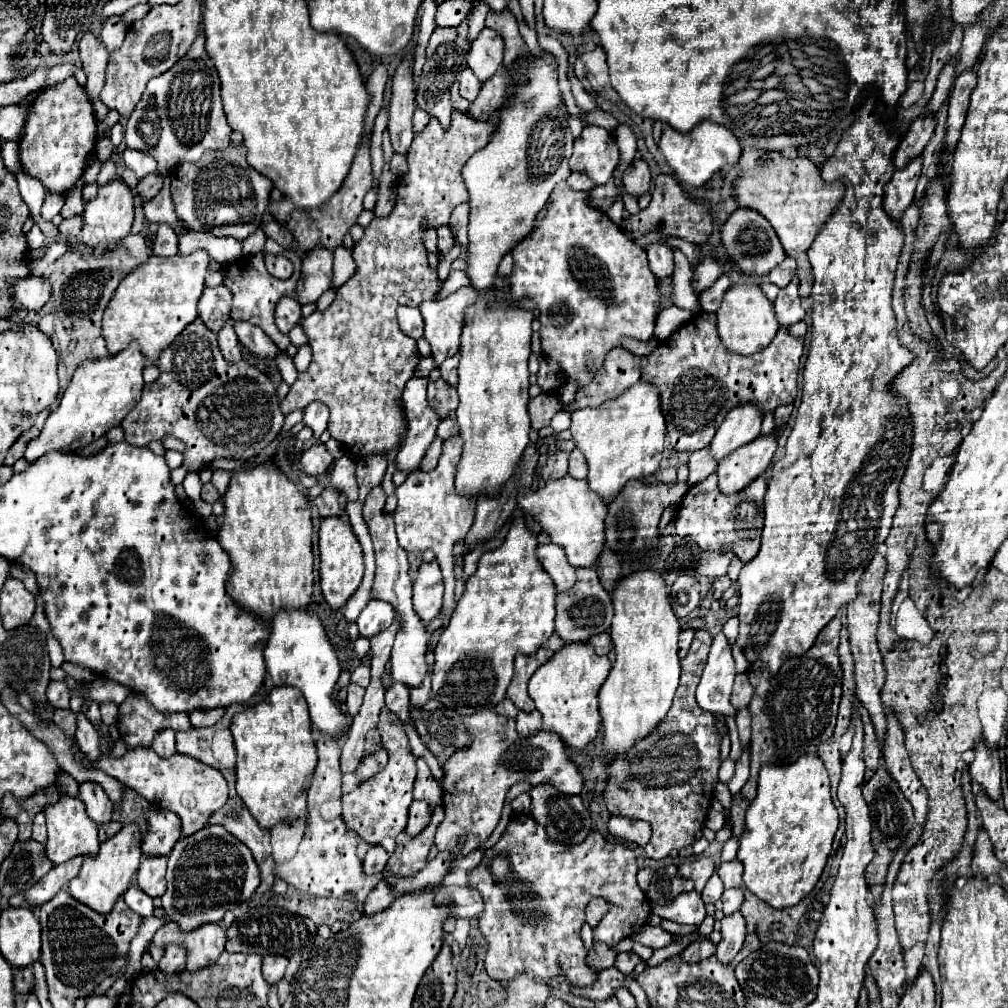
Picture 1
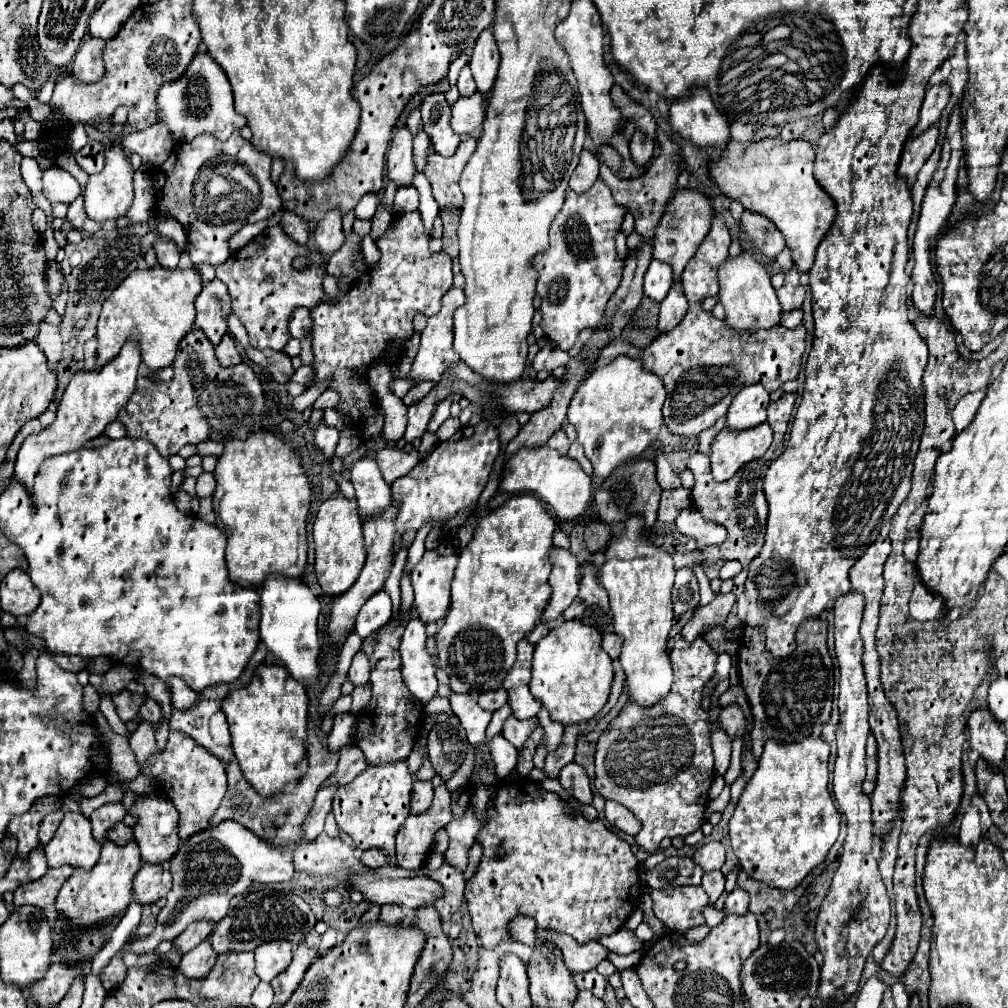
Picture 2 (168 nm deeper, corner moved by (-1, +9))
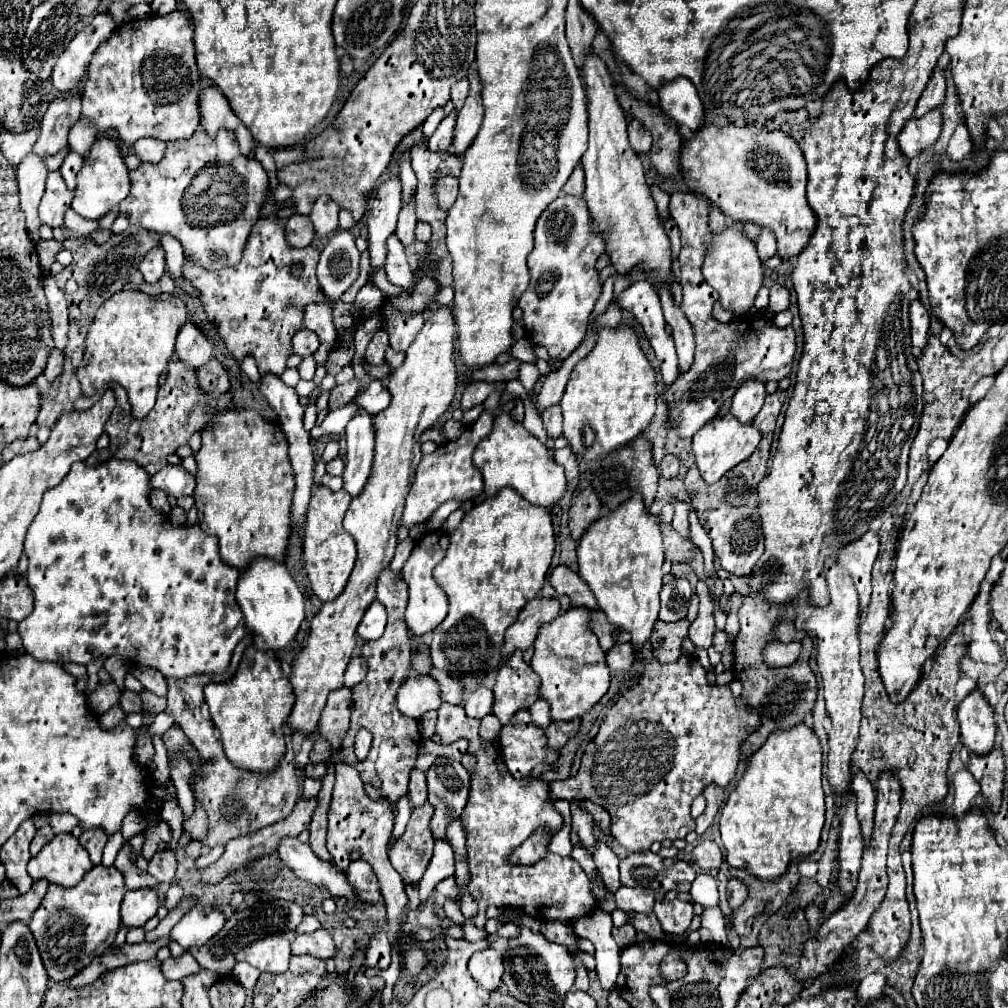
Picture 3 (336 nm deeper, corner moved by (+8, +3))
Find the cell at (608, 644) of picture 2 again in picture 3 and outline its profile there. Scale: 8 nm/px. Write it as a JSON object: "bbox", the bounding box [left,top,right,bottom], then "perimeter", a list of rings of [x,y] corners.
{"bbox":[606,644,636,672],"perimeter":[[[620,644],[620,646],[614,646],[614,650],[606,652],[606,664],[612,672],[626,672],[626,670],[630,670],[634,656],[636,656],[634,646]]]}

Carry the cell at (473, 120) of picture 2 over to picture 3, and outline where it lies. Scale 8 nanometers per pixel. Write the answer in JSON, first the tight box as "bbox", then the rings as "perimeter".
{"bbox":[428,112,456,152],"perimeter":[[[452,112],[450,116],[446,116],[440,122],[440,126],[432,134],[432,138],[428,138],[428,150],[450,152],[450,142],[452,142],[452,134],[454,134],[454,118],[456,118],[456,112]]]}

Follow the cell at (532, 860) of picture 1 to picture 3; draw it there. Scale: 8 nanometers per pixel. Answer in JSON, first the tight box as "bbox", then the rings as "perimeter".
{"bbox":[436,704,596,928],"perimeter":[[[442,704],[438,708],[438,722],[436,722],[436,734],[440,734],[442,742],[448,740],[458,740],[458,738],[468,738],[468,754],[476,756],[476,768],[470,770],[472,786],[470,786],[470,798],[468,804],[462,812],[462,826],[466,830],[466,854],[468,854],[468,872],[470,872],[470,884],[468,890],[478,902],[478,918],[474,920],[476,928],[484,928],[484,912],[486,906],[518,906],[522,908],[528,916],[538,918],[538,920],[562,920],[562,922],[572,922],[574,918],[582,918],[588,912],[596,908],[596,900],[590,888],[590,880],[586,872],[580,868],[580,864],[574,858],[562,858],[558,854],[552,854],[548,850],[546,858],[538,860],[534,866],[512,866],[508,862],[508,856],[516,846],[522,844],[542,822],[550,828],[552,834],[556,834],[562,828],[562,816],[558,810],[554,810],[550,798],[548,798],[548,784],[542,784],[540,780],[534,778],[522,778],[516,780],[508,774],[506,764],[502,762],[502,754],[498,752],[498,742],[484,742],[478,734],[480,720],[468,718],[462,706],[452,706],[452,704]]]}

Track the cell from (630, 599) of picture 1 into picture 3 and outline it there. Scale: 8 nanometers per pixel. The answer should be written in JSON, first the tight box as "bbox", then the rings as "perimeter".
{"bbox":[578,494,664,648],"perimeter":[[[634,494],[622,502],[614,512],[600,516],[582,534],[578,548],[580,576],[590,586],[606,618],[630,632],[634,648],[640,648],[648,638],[660,610],[660,588],[662,588],[662,564],[664,564],[664,542],[660,520],[650,514],[640,494]]]}

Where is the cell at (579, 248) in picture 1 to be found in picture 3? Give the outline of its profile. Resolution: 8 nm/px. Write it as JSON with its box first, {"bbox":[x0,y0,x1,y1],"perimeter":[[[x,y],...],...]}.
{"bbox":[518,194,602,358],"perimeter":[[[560,194],[554,202],[546,206],[546,210],[540,214],[534,230],[534,250],[528,256],[528,270],[530,270],[530,286],[520,296],[518,306],[522,308],[524,324],[528,338],[534,344],[546,346],[548,354],[552,358],[568,358],[586,336],[586,326],[590,312],[594,310],[594,304],[602,292],[598,272],[594,268],[598,256],[602,254],[602,240],[594,238],[590,230],[590,216],[586,210],[586,200],[582,196],[568,196]]]}

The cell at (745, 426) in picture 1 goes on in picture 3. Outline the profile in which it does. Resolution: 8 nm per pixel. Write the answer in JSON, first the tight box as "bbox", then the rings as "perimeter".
{"bbox":[730,378,764,424],"perimeter":[[[750,378],[746,382],[742,382],[742,386],[736,390],[734,398],[732,398],[732,408],[730,412],[742,422],[742,424],[750,424],[752,418],[758,414],[758,410],[762,408],[764,402],[764,384]]]}

